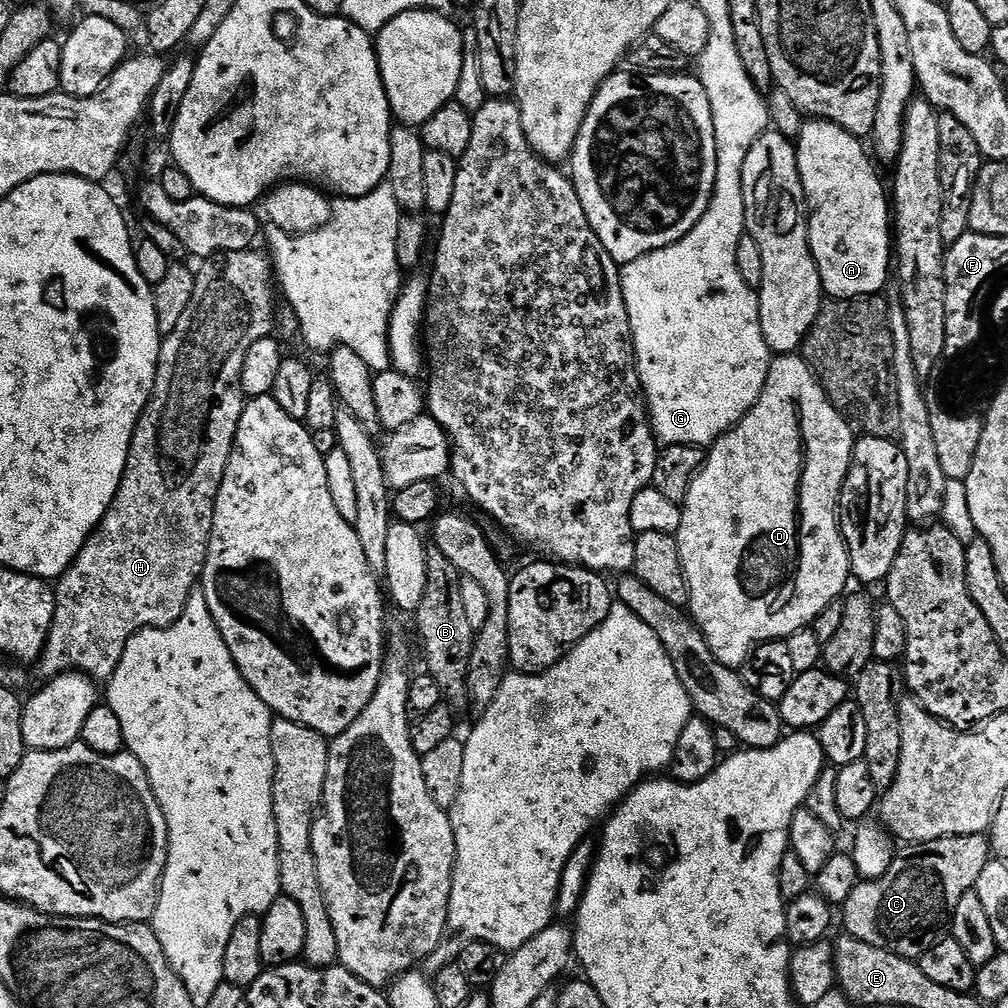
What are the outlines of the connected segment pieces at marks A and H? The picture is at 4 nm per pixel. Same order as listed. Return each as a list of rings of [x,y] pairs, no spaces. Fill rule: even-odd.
[[[812,118],[807,123],[794,143],[806,201],[808,249],[820,275],[820,287],[832,300],[875,297],[883,293],[894,264],[885,181],[880,181],[873,157],[864,153],[857,137],[828,120]]]
[[[256,251],[217,252],[215,256],[207,257],[201,263],[204,265],[195,273],[194,294],[190,298],[189,305],[186,306],[185,313],[179,319],[178,326],[175,326],[174,332],[169,336],[163,337],[152,397],[149,398],[143,414],[140,415],[140,420],[132,435],[132,445],[126,458],[126,470],[122,474],[122,482],[118,486],[114,502],[106,510],[102,522],[96,527],[90,539],[82,546],[75,562],[70,565],[63,576],[55,581],[56,613],[52,628],[48,631],[48,640],[44,643],[44,653],[38,661],[38,667],[44,678],[60,676],[63,672],[81,672],[96,682],[111,680],[130,637],[144,628],[169,628],[182,614],[184,603],[190,598],[190,594],[201,583],[208,553],[208,539],[214,526],[214,506],[218,498],[218,490],[222,486],[222,478],[226,474],[232,447],[236,441],[238,422],[242,418],[242,410],[246,403],[246,397],[240,385],[242,362],[246,358],[246,350],[250,350],[254,342],[273,335],[272,323],[276,320],[278,292],[274,287],[274,264],[263,251],[262,253]]]

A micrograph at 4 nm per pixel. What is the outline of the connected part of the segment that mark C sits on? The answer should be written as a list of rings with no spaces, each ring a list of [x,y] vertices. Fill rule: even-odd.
[[[987,835],[947,836],[927,840],[925,844],[904,846],[893,855],[889,868],[876,879],[861,879],[842,905],[844,928],[847,935],[858,938],[870,946],[878,946],[899,956],[918,958],[936,939],[940,919],[947,917],[962,894],[975,889],[982,870],[990,859],[990,840]]]

